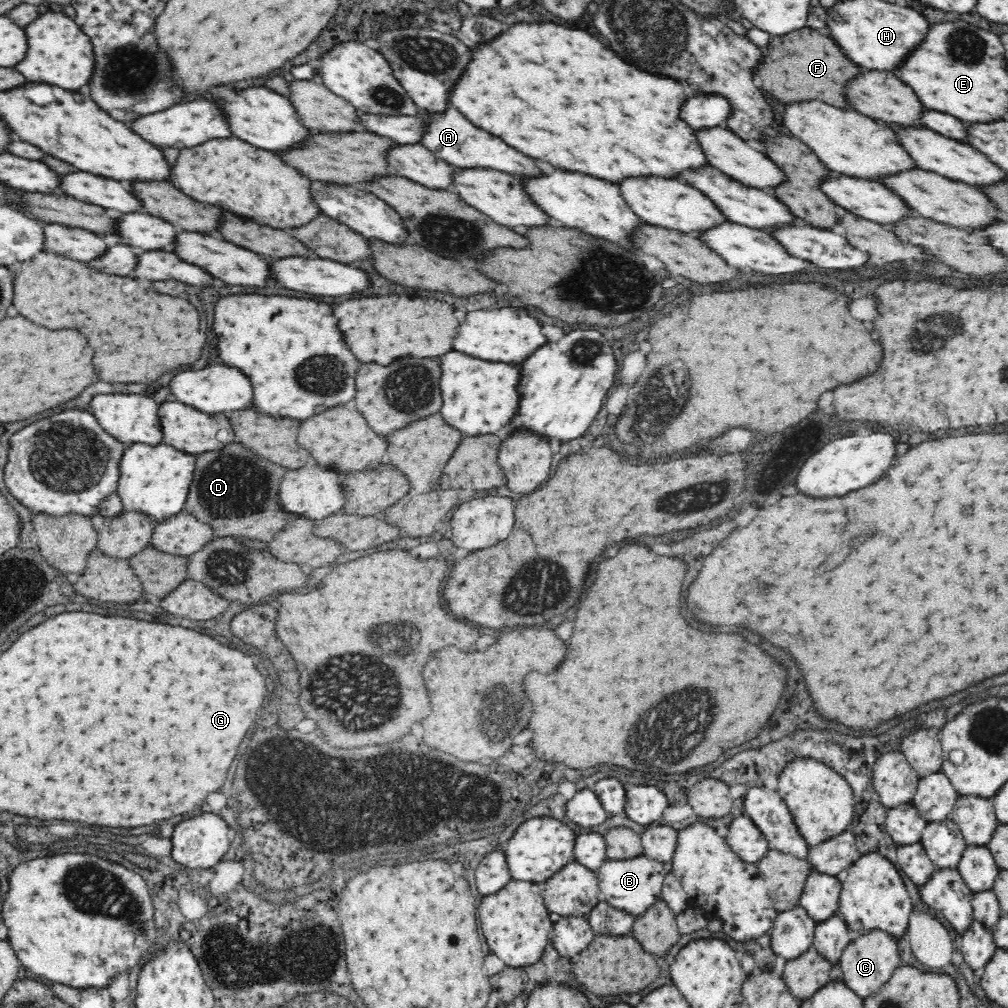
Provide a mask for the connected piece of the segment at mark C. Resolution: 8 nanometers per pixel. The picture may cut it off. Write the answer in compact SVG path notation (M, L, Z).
M881 930L857 935L856 940L852 940L844 948L844 952L840 956L840 962L838 962L840 970L842 970L841 978L843 983L862 999L878 994L882 990L882 986L889 982L894 971L902 965L900 952L896 944L896 940L887 932L882 932Z

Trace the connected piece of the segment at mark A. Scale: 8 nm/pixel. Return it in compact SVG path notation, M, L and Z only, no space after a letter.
M450 108L444 114L436 114L436 120L434 120L432 114L430 114L430 117L432 117L432 124L426 126L426 136L424 136L421 144L432 151L437 158L444 158L446 162L456 164L460 168L492 168L492 170L516 174L520 178L544 176L544 170L540 168L540 164L534 158L530 158L530 156L518 152L516 148L508 146L498 136L474 126L458 110Z

